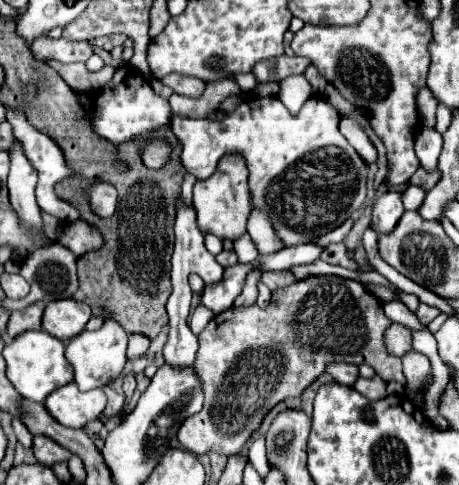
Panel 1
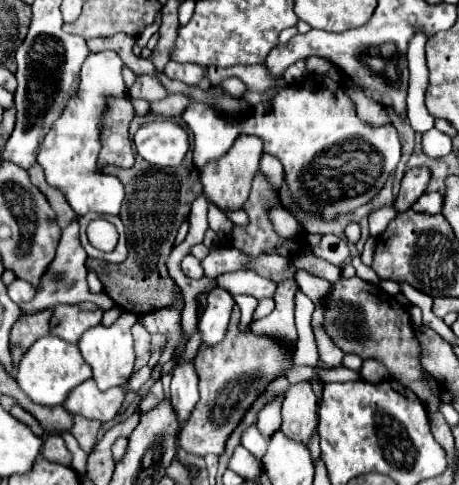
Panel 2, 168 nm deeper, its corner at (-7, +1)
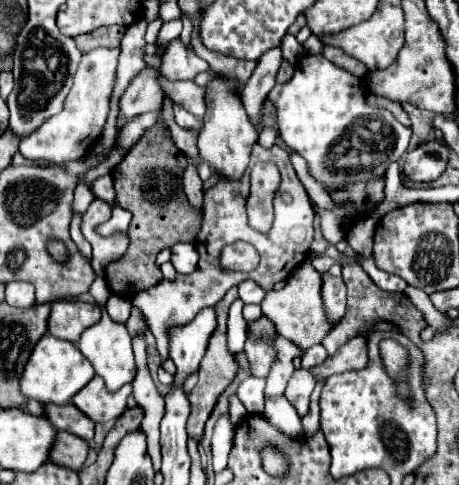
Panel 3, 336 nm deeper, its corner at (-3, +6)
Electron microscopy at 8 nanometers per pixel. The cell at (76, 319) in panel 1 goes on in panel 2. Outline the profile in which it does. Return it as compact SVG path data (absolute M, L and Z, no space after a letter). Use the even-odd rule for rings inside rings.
M93 303L57 305L51 317L51 333L67 343L79 343L81 335L101 323L103 313Z

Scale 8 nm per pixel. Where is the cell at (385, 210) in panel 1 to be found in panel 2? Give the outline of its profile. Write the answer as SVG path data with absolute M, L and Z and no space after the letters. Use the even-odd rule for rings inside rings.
M427 165L409 169L401 181L401 191L393 203L397 207L397 211L399 213L407 211L415 203L415 199L427 189L429 181L431 181L431 169Z

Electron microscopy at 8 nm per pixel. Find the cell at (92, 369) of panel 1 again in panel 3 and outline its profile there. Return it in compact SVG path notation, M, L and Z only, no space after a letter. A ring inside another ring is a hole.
M97 276L91 285L89 292L93 297L95 297L97 303L100 303L102 317L95 326L87 328L87 330L81 334L81 340L79 340L77 346L79 346L81 354L83 354L83 356L93 364L95 374L99 374L99 376L105 380L107 390L115 392L115 390L119 390L123 384L133 382L133 376L135 376L135 362L133 362L131 336L129 336L125 324L113 322L113 320L107 316L104 303L107 302L110 292L107 288L105 279Z

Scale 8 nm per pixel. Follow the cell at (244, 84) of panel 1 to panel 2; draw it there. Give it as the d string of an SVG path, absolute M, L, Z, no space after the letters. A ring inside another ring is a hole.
M229 77L229 79L221 81L217 87L223 89L223 91L227 91L227 93L231 93L231 95L243 95L245 93L243 81L241 79L235 79L235 77Z

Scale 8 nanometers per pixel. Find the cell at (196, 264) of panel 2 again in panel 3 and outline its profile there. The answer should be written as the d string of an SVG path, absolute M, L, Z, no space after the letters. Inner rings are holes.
M175 244L171 248L171 262L179 274L191 274L195 270L199 254L193 244Z

